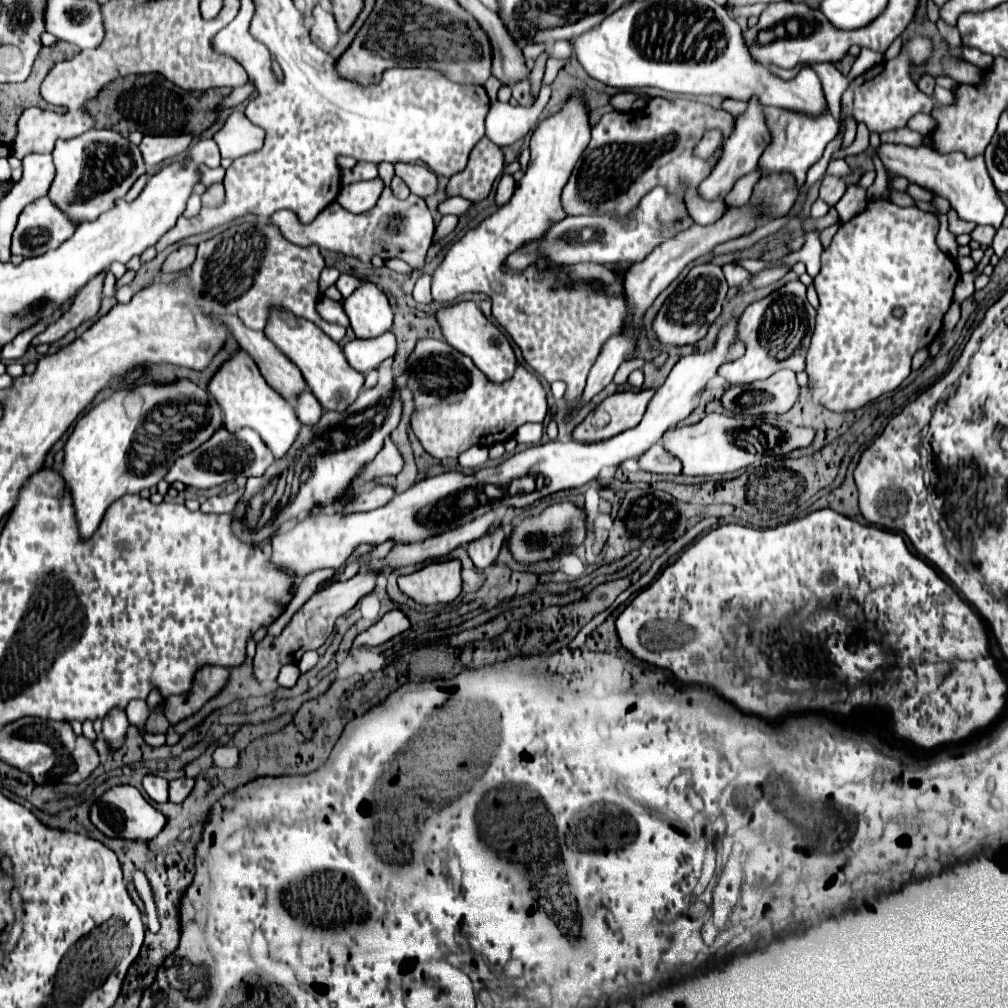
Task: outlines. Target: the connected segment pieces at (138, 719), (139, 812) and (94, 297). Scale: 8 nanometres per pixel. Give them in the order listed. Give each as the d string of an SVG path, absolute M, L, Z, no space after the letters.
M139 698L131 700L131 702L127 704L125 712L127 712L129 722L135 724L137 728L143 728L143 724L145 724L145 720L147 720L147 716L149 716L149 708L147 708L145 700L139 700Z
M119 784L103 792L89 808L89 818L91 822L109 838L127 838L127 840L151 840L155 838L163 826L165 826L165 816L155 810L137 788L129 784Z
M101 272L101 276L95 276L95 280L89 280L89 284L85 284L85 288L81 288L81 292L77 292L73 306L57 322L53 322L45 332L35 336L31 344L33 346L51 344L51 342L63 338L69 330L75 330L83 320L91 320L101 308L101 296L103 296L101 292L103 292L105 274L107 272Z

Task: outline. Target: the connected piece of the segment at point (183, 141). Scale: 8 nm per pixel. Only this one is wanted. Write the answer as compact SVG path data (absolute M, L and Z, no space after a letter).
M185 134L185 136L145 136L141 142L141 154L147 166L155 166L159 162L167 162L173 160L175 156L183 154L189 144L191 144L193 136Z

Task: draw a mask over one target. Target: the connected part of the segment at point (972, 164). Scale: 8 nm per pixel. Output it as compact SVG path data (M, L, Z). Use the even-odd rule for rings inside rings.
M879 144L875 154L891 174L905 176L911 184L919 184L935 196L947 198L961 220L969 220L975 224L991 224L993 228L1001 226L1005 218L1005 206L997 196L997 190L987 174L983 158L967 158L961 152L937 154L927 146L911 148L905 144Z

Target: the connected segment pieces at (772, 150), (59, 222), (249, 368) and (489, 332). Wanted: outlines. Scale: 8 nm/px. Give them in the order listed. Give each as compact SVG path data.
M765 106L765 124L769 124L771 142L759 160L761 178L769 176L769 172L789 172L789 174L797 176L797 180L805 180L805 172L823 156L825 146L839 132L839 124L829 112L825 112L819 118L809 118L809 116L789 112L783 108L773 108L773 106L767 108Z
M47 196L25 206L13 232L11 254L31 258L57 248L73 236L77 224L71 222Z
M239 348L229 360L225 360L219 370L213 374L213 378L207 384L207 390L213 394L213 398L219 402L223 410L223 424L229 432L235 432L243 426L253 428L263 442L273 450L275 458L285 456L285 452L295 442L301 422L297 420L295 406L285 400L281 394L277 394L261 376L257 364L247 356L243 348Z
M471 300L455 302L451 306L439 308L435 312L435 316L437 316L437 322L441 324L441 332L445 336L445 342L451 344L453 348L457 348L459 352L467 354L475 362L475 366L487 374L489 380L503 382L503 380L513 376L515 354L513 354L509 340L489 318L483 316L483 312L479 310L479 306L475 302L471 302Z

